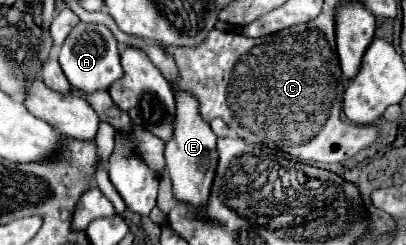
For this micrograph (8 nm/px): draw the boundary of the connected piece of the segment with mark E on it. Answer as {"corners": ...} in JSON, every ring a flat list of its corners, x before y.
{"corners":[[170,82,176,94,176,120,172,138,166,142,166,170,172,178,174,196,182,202,202,206,208,200,210,184,216,166,216,134,198,112,198,100,190,92,178,92,176,82]]}

